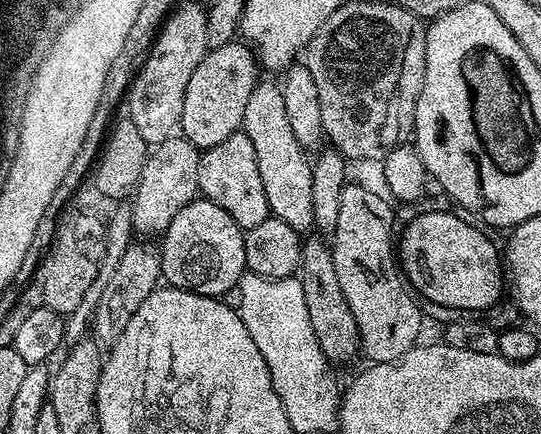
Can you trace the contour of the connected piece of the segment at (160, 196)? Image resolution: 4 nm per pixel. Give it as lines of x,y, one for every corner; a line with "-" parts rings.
174,134
170,140
164,140
150,151
143,166
143,174
137,183
137,190
131,197
133,230
138,237
160,237
171,226
171,218
198,199
199,162
201,152
180,134

